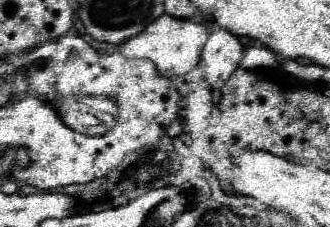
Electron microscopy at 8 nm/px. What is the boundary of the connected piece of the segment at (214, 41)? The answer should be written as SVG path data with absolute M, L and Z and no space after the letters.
M211 25L211 33L207 35L207 41L203 45L197 69L201 69L203 79L209 83L209 87L217 89L231 77L241 57L243 57L241 41L229 31Z

